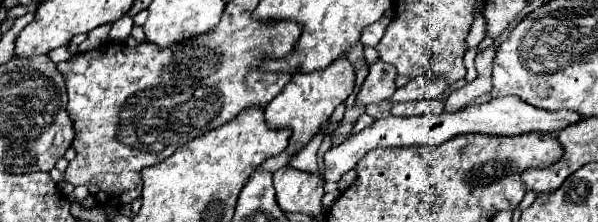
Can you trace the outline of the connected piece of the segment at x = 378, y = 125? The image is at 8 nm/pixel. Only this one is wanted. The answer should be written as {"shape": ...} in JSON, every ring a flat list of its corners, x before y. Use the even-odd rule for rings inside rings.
{"shape":[[500,97,490,99,480,105,464,107,456,113,440,113,440,115,418,115,418,117,382,117,376,119,374,125,366,127,360,133,348,135,340,145,332,147,324,155,324,179,326,181,338,181,346,171,354,169,356,163,372,149,384,147,410,147,410,145,440,145,456,135,466,133,482,133,482,135,522,135,530,131,538,133,558,133,566,125,578,123,580,115,576,111,544,111,528,105,526,101,520,101,520,97]]}

